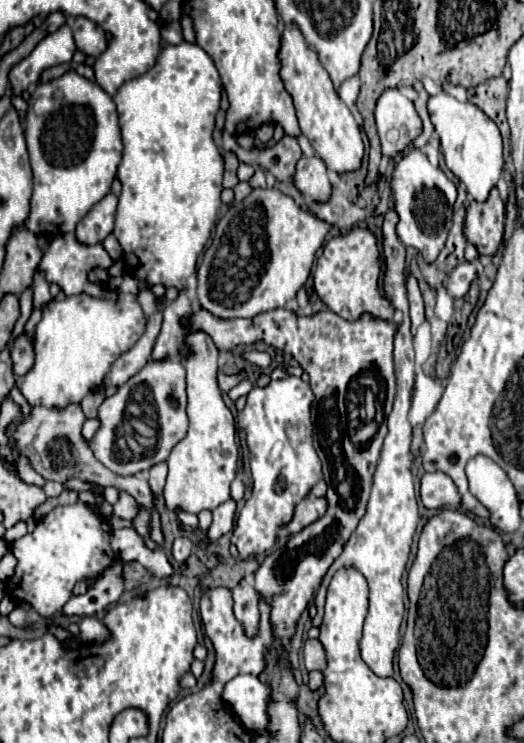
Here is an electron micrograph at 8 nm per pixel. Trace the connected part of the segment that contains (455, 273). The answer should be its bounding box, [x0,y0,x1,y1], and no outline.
[446,262,476,298]

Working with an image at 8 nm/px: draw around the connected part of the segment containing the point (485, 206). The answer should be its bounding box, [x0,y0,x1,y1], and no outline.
[464,188,506,256]

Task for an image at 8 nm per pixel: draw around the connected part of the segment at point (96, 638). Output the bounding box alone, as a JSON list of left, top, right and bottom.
[80,616,110,644]

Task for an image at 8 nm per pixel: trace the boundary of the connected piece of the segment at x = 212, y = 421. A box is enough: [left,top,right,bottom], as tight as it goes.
[164,332,238,514]

